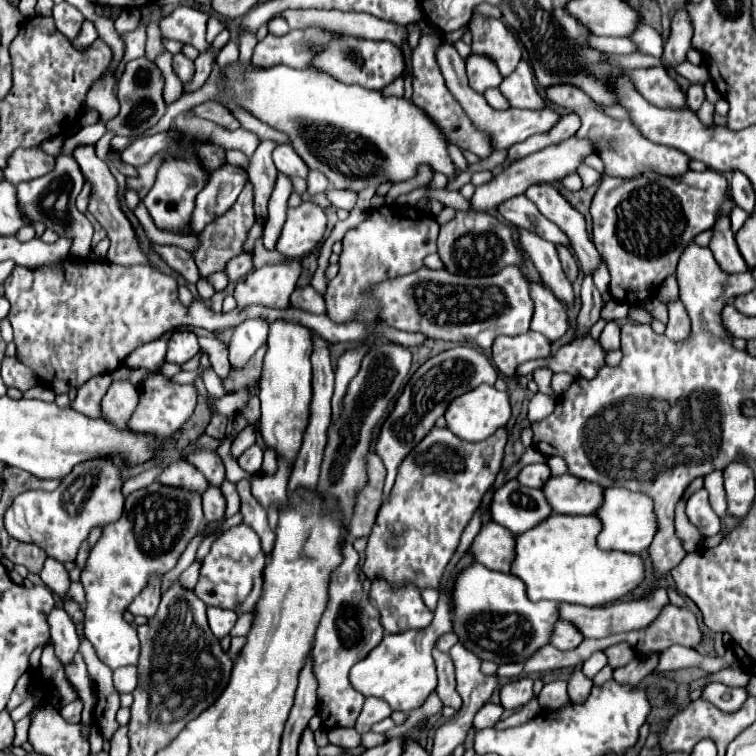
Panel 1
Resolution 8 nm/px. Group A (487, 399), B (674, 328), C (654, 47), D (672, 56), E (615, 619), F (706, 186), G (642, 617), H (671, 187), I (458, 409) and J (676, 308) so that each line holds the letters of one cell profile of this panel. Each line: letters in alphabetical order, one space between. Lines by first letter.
A I
B J
C
D
E G
F H

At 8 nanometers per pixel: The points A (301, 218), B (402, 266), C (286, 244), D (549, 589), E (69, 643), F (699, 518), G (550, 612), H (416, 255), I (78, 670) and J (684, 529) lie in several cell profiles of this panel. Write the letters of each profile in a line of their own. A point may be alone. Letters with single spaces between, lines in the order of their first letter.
A C
B H
D
E
F
G
I
J

